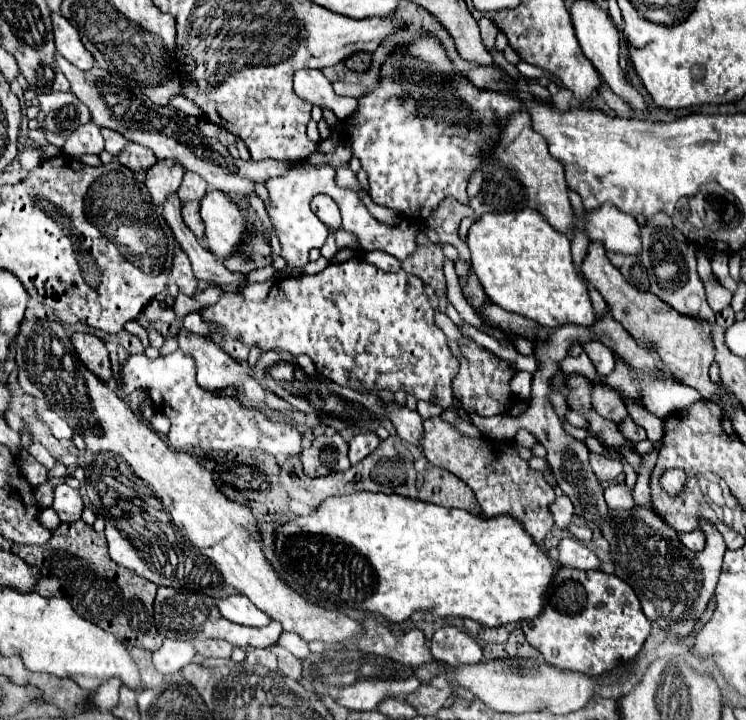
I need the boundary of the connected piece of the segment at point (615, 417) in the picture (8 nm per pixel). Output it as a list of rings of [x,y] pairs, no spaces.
[[[590,381],[590,391],[592,391],[592,405],[598,415],[610,421],[622,421],[624,417],[628,417],[628,411],[618,393],[608,389],[606,384]]]

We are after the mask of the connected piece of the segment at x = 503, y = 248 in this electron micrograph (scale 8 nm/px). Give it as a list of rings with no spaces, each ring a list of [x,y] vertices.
[[[534,209],[512,213],[486,213],[478,217],[468,231],[468,247],[472,253],[472,271],[480,279],[488,297],[504,311],[518,313],[548,329],[558,329],[566,323],[584,327],[596,323],[598,317],[590,303],[586,281],[572,263],[570,239],[564,233],[552,229],[552,225],[548,225],[548,221],[544,221],[544,217],[540,217],[540,213],[536,213]]]

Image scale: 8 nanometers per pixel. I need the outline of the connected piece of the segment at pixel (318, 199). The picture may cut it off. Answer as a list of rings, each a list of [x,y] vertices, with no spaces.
[[[316,195],[312,199],[312,211],[318,215],[318,219],[328,225],[330,229],[340,229],[342,227],[342,219],[340,219],[340,211],[338,205],[334,203],[332,197],[328,195]]]

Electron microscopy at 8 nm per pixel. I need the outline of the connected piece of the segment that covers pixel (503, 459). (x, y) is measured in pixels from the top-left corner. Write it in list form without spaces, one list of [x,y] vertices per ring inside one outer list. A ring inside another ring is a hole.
[[[438,415],[424,419],[424,437],[420,439],[420,445],[424,457],[432,465],[454,473],[468,487],[472,487],[486,517],[514,515],[524,527],[528,527],[528,533],[536,539],[536,543],[544,541],[544,537],[554,525],[548,507],[552,505],[556,495],[554,489],[546,483],[544,473],[530,469],[528,461],[524,461],[518,455],[514,439],[492,441],[488,437],[478,437],[478,439],[466,437],[452,423],[444,421]]]

